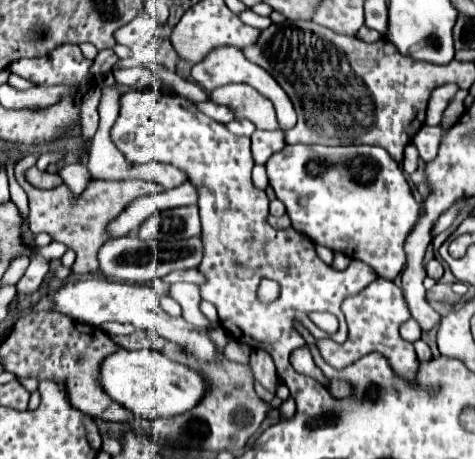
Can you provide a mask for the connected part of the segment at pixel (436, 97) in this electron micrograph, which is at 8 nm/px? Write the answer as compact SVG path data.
M448 84L448 86L440 86L432 92L430 100L428 100L428 110L426 110L426 124L430 126L438 126L440 124L440 118L442 118L442 112L444 108L448 106L448 100L456 94L456 88L454 84Z

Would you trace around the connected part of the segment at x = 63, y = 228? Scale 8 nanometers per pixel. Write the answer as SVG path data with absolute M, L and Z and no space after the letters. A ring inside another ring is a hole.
M36 154L26 156L22 160L18 160L14 174L18 184L24 188L24 192L28 194L28 202L30 202L30 230L32 232L46 232L52 236L52 240L68 244L70 250L76 252L76 262L72 264L72 272L74 274L90 274L98 270L98 260L96 260L96 252L100 248L100 244L104 244L104 240L108 236L104 236L104 224L108 220L112 220L112 216L116 212L122 212L134 198L144 196L144 194L152 194L152 192L162 192L162 188L158 184L152 182L144 182L144 180L130 180L130 182L110 182L110 180L92 180L86 190L78 196L72 194L72 190L66 184L60 184L52 190L42 190L32 186L26 180L26 170L30 166L34 166L38 160Z

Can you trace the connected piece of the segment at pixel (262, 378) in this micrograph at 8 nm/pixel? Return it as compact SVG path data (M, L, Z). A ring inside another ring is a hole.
M252 350L250 354L250 362L254 366L254 376L256 380L272 392L272 380L276 380L276 368L274 362L270 358L270 354L266 354L264 350Z

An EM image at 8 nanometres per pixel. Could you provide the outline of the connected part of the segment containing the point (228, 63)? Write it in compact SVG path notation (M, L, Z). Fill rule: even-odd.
M224 46L224 48L212 50L210 54L206 54L206 58L202 62L198 62L192 68L192 76L206 92L212 92L212 90L216 90L220 86L226 86L226 84L248 84L248 86L256 88L262 96L266 96L274 104L276 118L278 118L278 124L280 124L282 130L288 130L296 124L296 112L294 112L294 106L292 106L288 94L280 88L280 84L264 68L260 68L260 66L252 64L250 60L246 60L246 56L240 52L240 48Z

